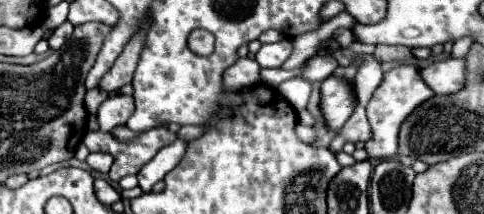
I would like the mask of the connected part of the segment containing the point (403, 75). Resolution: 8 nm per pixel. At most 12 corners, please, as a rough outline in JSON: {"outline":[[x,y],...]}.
{"outline":[[415,66],[385,74],[367,106],[367,154],[397,156],[401,122],[435,92]]}

